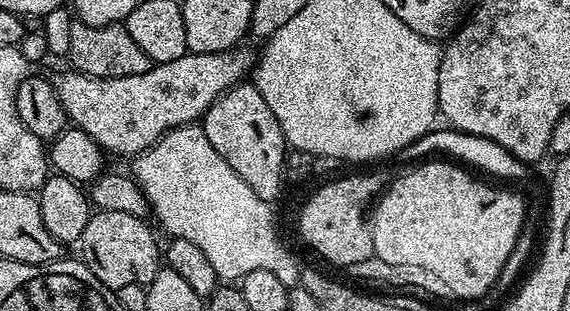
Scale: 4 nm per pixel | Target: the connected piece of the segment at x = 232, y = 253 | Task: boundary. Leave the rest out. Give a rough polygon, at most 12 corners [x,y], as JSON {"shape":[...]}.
{"shape":[[181,125],[137,154],[152,216],[222,282],[299,264],[270,202]]}

